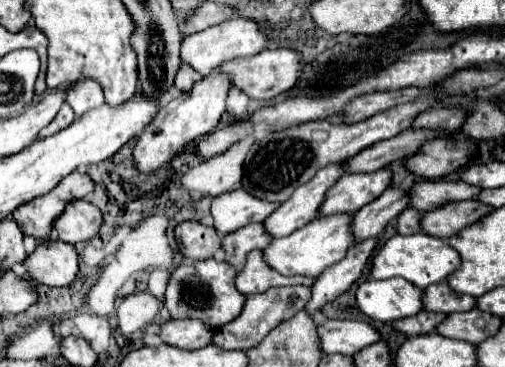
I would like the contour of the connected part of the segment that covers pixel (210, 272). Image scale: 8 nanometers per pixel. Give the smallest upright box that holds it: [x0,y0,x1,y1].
[165,260,245,328]

